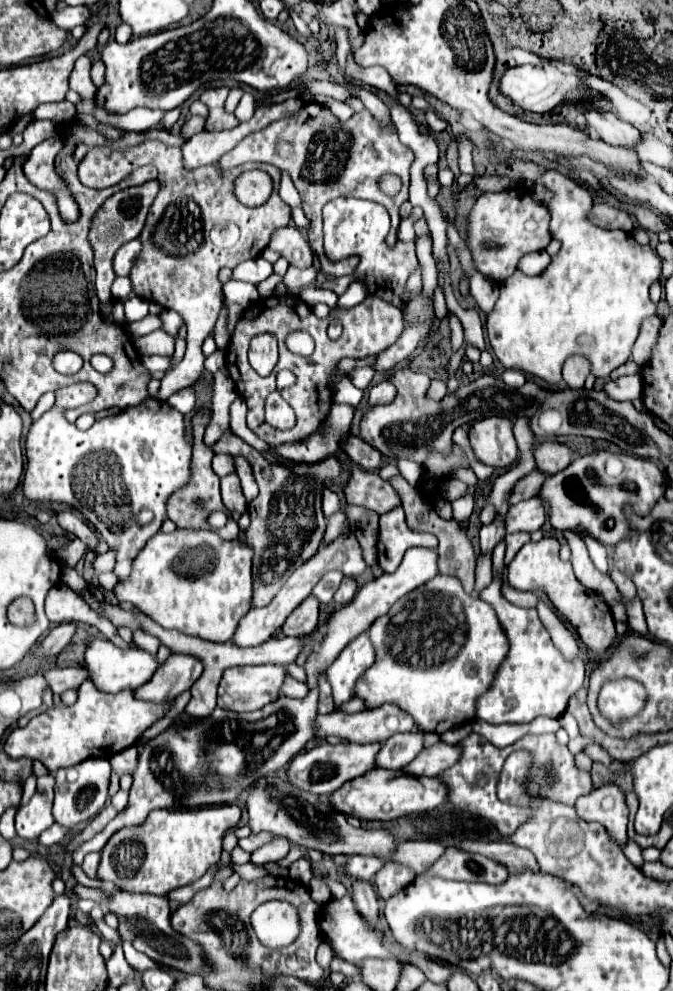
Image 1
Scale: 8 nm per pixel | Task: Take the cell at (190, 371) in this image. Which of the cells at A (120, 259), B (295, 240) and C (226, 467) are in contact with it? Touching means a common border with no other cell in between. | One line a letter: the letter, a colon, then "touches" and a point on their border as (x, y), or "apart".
A: touches (138, 256)
B: touches (275, 231)
C: apart

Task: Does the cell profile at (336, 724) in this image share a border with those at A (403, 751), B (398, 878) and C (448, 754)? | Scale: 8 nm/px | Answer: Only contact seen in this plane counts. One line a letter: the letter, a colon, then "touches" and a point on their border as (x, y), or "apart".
A: touches (395, 733)
B: apart
C: apart

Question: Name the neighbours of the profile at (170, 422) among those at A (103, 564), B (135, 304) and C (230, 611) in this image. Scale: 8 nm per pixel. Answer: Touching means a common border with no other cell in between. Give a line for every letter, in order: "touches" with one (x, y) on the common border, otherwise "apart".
A: touches (114, 558)
B: apart
C: touches (137, 555)

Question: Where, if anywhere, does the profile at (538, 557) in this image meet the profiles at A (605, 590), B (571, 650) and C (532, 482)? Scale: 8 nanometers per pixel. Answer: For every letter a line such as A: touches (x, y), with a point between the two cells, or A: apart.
A: touches (577, 577)
B: touches (565, 622)
C: apart

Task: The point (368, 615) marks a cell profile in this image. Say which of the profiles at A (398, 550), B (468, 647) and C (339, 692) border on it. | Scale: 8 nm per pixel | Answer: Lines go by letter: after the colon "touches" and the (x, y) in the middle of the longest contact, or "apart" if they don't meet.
A: touches (405, 553)
B: touches (393, 604)
C: touches (341, 650)

